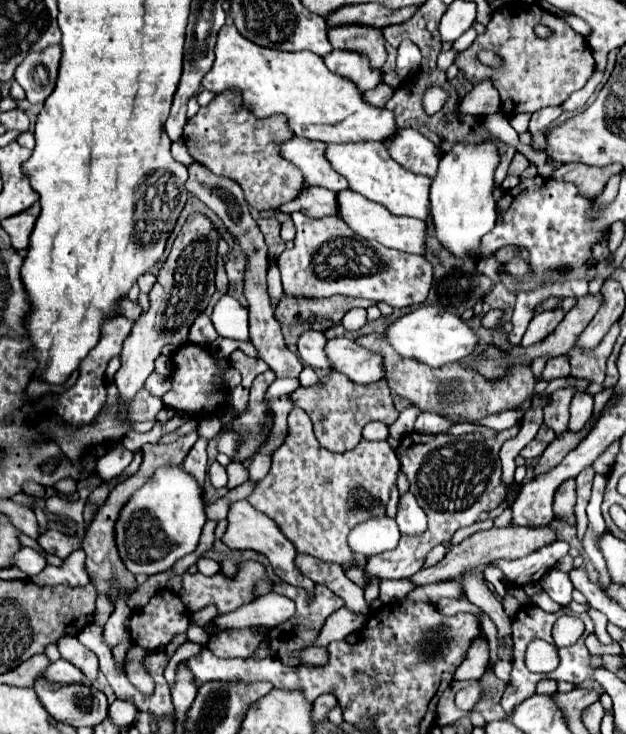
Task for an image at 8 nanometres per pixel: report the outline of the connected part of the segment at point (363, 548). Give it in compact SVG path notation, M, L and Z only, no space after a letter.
M382 516L382 518L370 518L354 526L352 532L348 534L348 546L356 554L372 556L396 548L398 538L400 538L400 530L396 526L396 520Z

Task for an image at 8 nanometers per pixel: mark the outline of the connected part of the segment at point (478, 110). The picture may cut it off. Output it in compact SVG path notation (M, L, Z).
M492 80L476 84L460 102L460 112L474 116L488 116L500 112L500 96L498 90L492 86Z

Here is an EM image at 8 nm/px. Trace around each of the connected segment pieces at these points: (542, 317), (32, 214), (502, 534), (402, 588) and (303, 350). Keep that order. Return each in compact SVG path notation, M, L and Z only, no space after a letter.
M560 306L558 308L552 308L552 310L538 312L532 318L532 322L528 324L528 330L526 330L526 334L524 334L524 338L522 338L520 344L528 348L528 346L544 340L544 336L548 336L548 332L552 332L562 322L564 316L566 316L566 312Z
M36 202L34 206L30 206L26 212L20 212L16 216L10 216L6 220L2 220L2 226L4 230L8 232L10 240L12 240L12 246L18 250L18 252L26 252L28 250L28 244L30 244L30 234L34 230L34 222L40 214L40 204Z
M506 526L506 528L480 530L480 532L472 534L470 538L466 538L464 542L460 542L458 546L452 546L440 564L426 568L426 570L418 570L410 580L418 586L426 586L426 584L442 582L442 580L454 580L454 578L460 578L460 572L466 572L466 568L482 570L486 564L500 560L500 558L506 558L506 560L524 558L530 552L538 550L554 540L556 540L556 530L550 526Z
M382 580L380 582L380 602L390 604L394 600L404 598L406 594L410 594L416 588L418 586L412 586L408 580Z
M306 332L298 338L298 354L300 360L312 368L322 368L322 370L332 370L332 362L328 360L326 352L326 338L322 332Z

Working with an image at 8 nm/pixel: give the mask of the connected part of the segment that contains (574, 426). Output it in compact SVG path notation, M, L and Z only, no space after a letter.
M574 396L572 404L570 404L568 428L570 430L580 430L590 420L592 408L594 408L594 398L592 396Z

